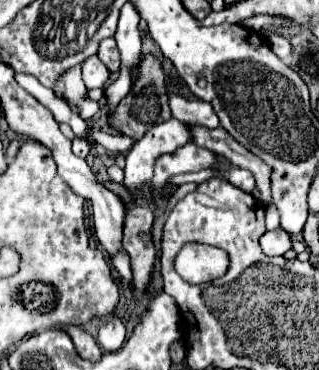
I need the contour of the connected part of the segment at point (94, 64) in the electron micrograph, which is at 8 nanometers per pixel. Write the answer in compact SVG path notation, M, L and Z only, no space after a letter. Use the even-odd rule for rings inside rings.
M91 56L83 62L83 82L85 86L91 90L91 88L103 88L109 80L109 68L97 58L97 56Z

